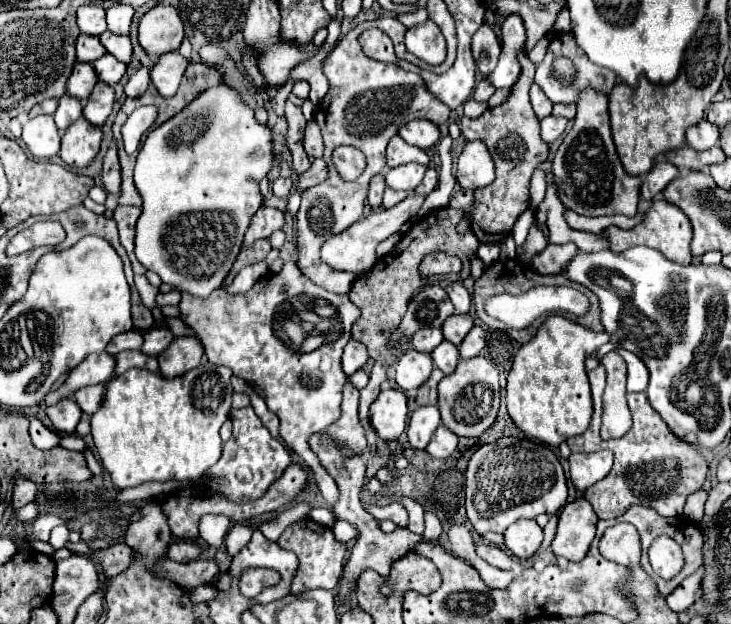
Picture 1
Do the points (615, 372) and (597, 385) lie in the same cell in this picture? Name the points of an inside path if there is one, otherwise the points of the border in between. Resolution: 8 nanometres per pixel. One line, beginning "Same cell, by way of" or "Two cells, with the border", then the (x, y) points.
Two cells, with the border (600, 365), (606, 371), (605, 390), (602, 396), (601, 428), (599, 431), (603, 439), (622, 437), (630, 430), (632, 421), (627, 403), (628, 392)

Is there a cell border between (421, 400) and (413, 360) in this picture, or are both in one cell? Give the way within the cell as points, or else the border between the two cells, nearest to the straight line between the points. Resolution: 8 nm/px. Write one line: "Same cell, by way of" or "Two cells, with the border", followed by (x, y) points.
Two cells, with the border (415, 393), (417, 389), (420, 386), (422, 386), (422, 384), (425, 384), (428, 381), (428, 378), (432, 375), (433, 369), (435, 367)

